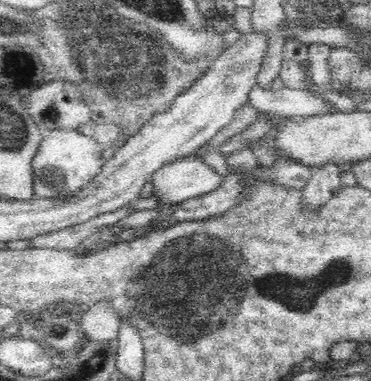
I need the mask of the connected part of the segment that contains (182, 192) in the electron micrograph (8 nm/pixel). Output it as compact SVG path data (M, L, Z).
M187 156L157 170L149 183L154 184L153 196L159 197L160 202L165 202L165 204L173 202L179 205L187 200L213 193L222 186L225 178L225 175L217 173L213 167L205 164L201 159Z

